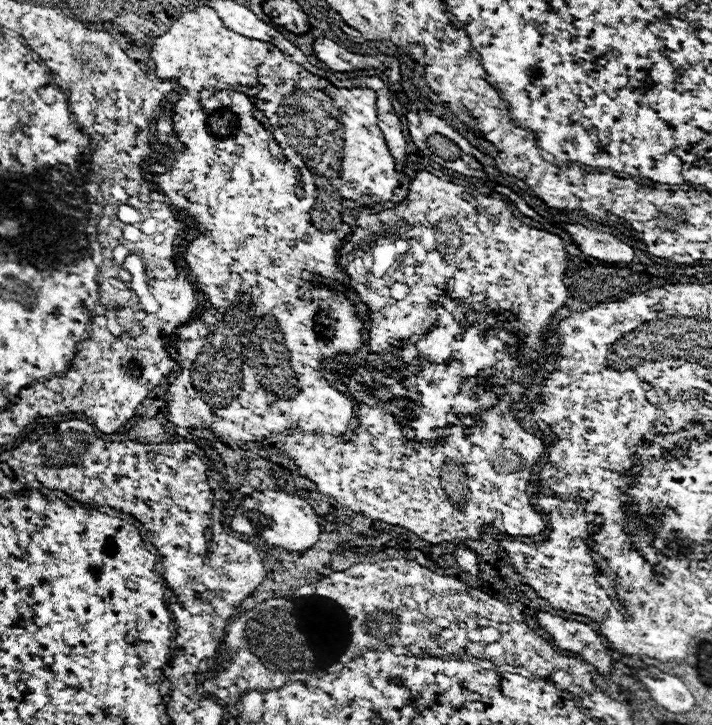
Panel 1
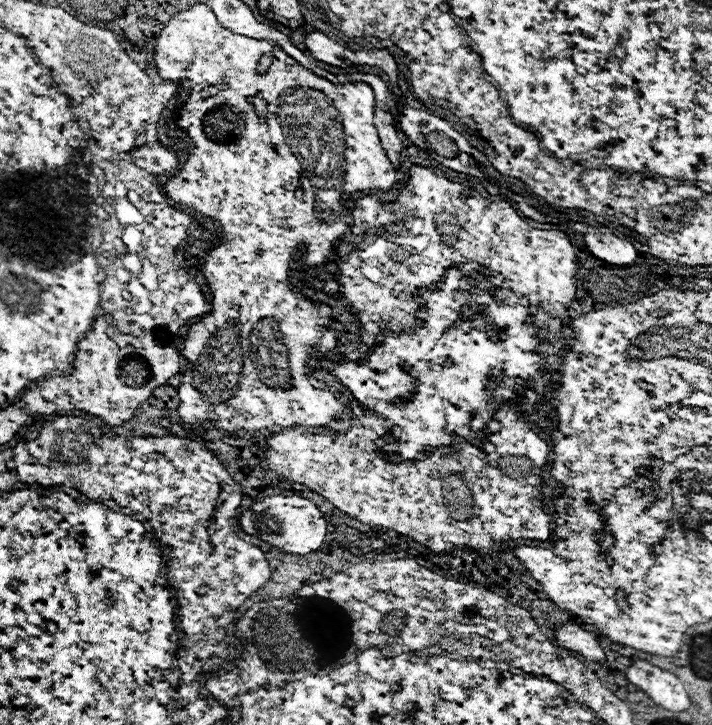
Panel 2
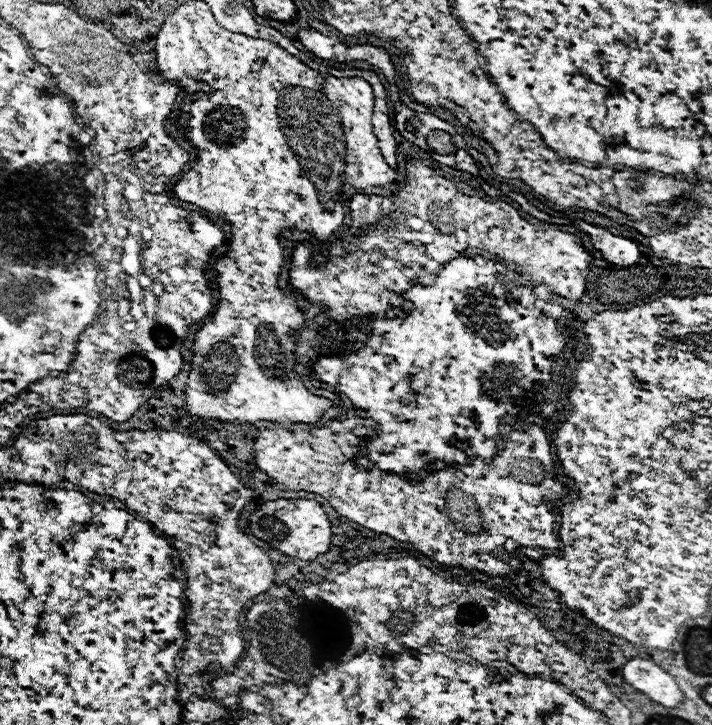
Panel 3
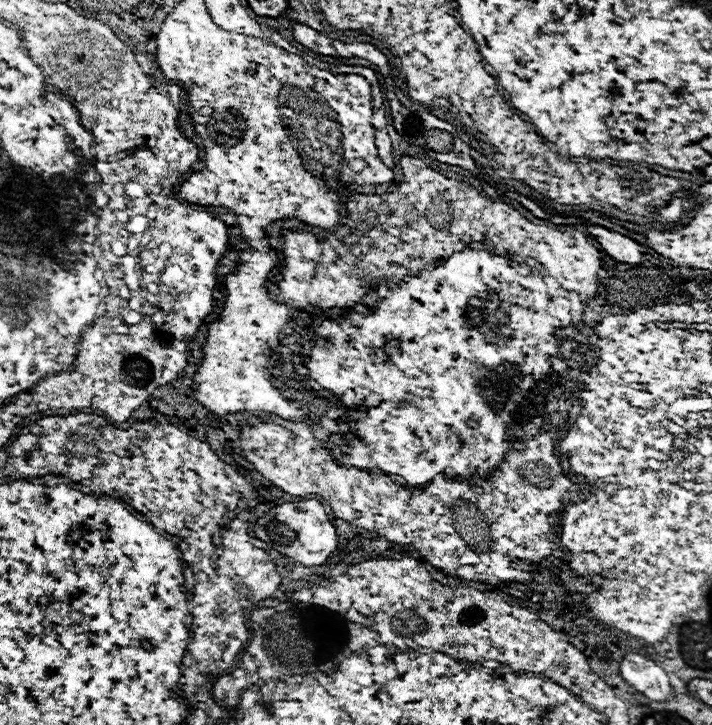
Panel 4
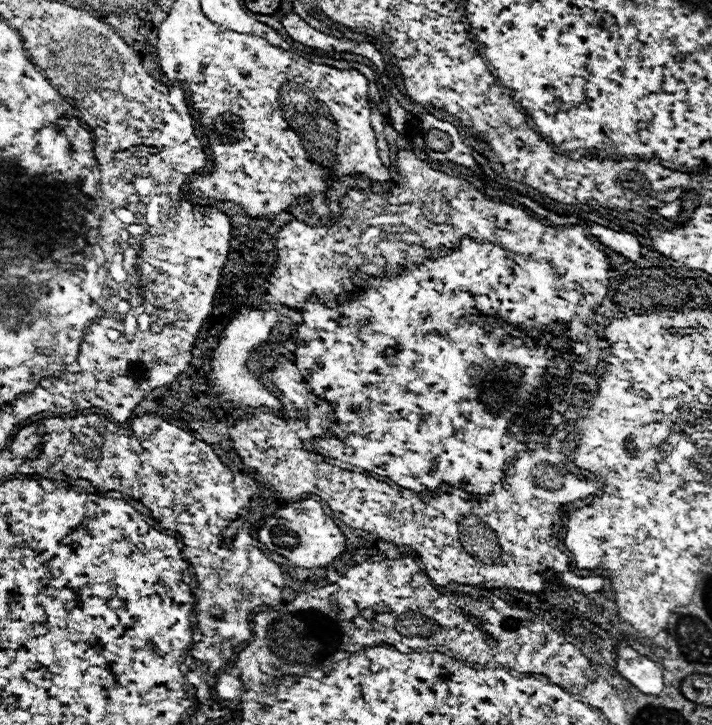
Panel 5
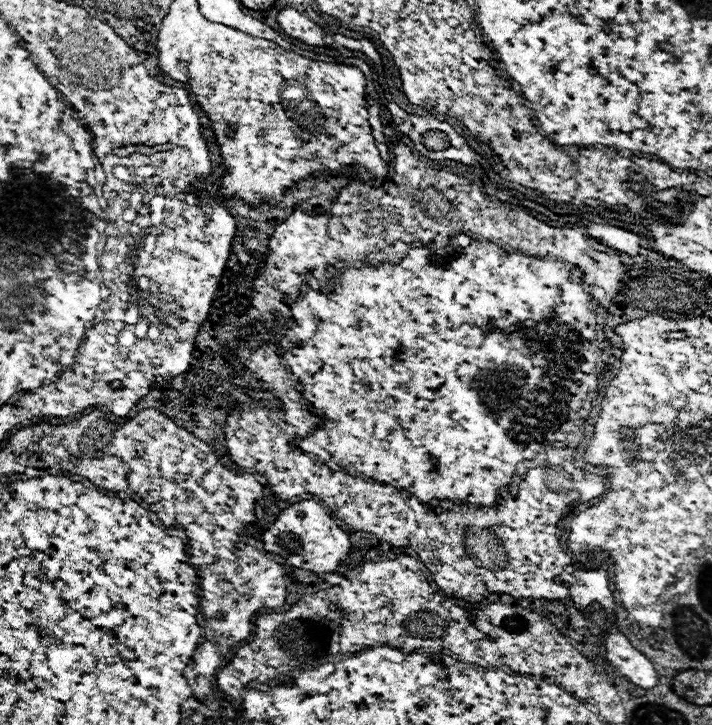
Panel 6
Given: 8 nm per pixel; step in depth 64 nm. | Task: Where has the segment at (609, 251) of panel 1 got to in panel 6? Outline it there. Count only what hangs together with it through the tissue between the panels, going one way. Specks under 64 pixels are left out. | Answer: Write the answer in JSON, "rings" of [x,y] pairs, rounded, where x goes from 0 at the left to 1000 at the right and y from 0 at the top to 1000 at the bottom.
{"rings":[[[829,306],[823,314],[826,314],[826,326],[837,328],[843,337],[854,342],[879,348],[885,353],[893,353],[899,345],[899,326],[879,314],[868,314],[860,309],[837,309],[837,306]]]}

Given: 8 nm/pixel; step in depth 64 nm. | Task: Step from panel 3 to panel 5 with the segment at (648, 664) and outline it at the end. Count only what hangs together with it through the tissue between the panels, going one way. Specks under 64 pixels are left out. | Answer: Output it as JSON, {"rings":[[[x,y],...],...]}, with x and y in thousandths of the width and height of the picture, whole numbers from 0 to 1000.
{"rings":[[[868,886],[865,891],[865,921],[868,927],[885,938],[904,957],[927,957],[933,949],[933,932],[924,919],[907,905],[896,902],[879,886]]]}

